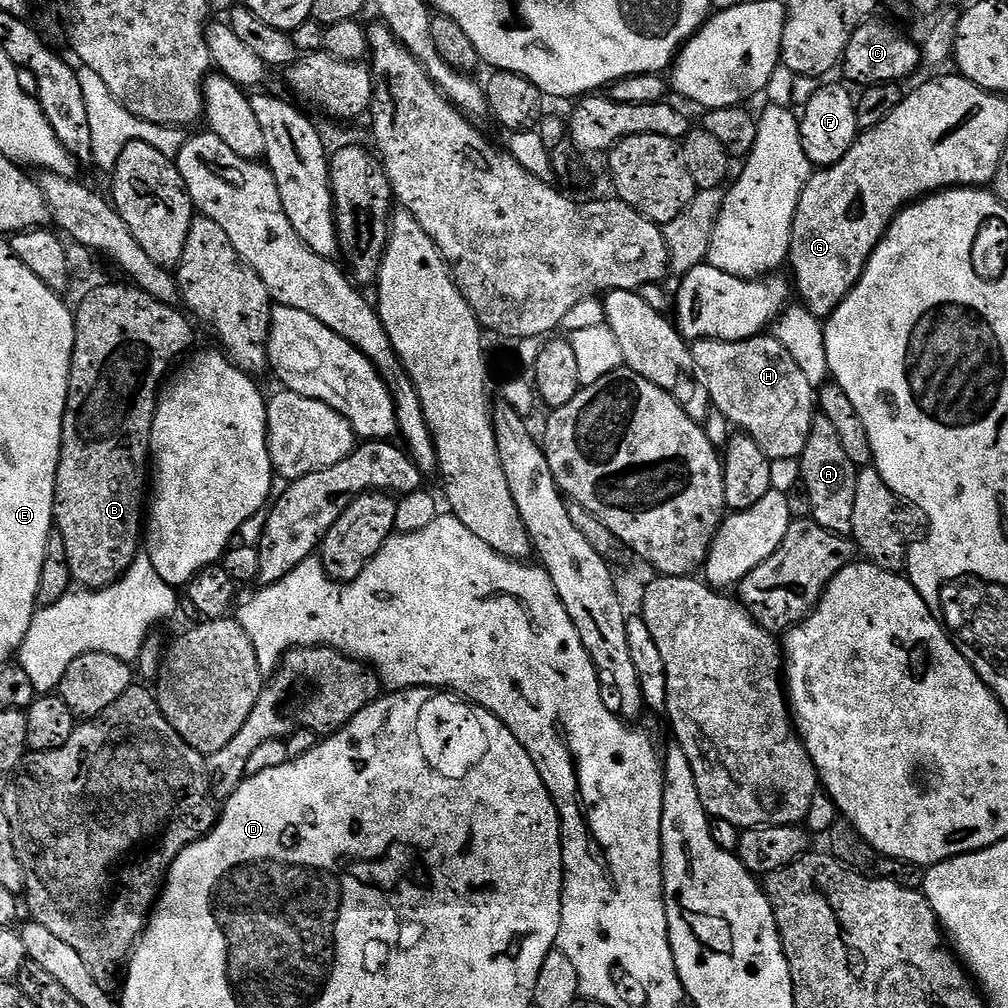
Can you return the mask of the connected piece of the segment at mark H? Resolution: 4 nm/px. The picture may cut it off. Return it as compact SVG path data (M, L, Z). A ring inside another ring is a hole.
M761 334L749 340L698 340L691 345L691 349L695 371L702 377L717 413L721 412L730 423L737 424L743 435L754 438L769 460L801 456L810 438L812 417L818 408L817 397L814 385L806 379L806 374L802 374L802 366L790 358L790 350L786 350L775 335Z

